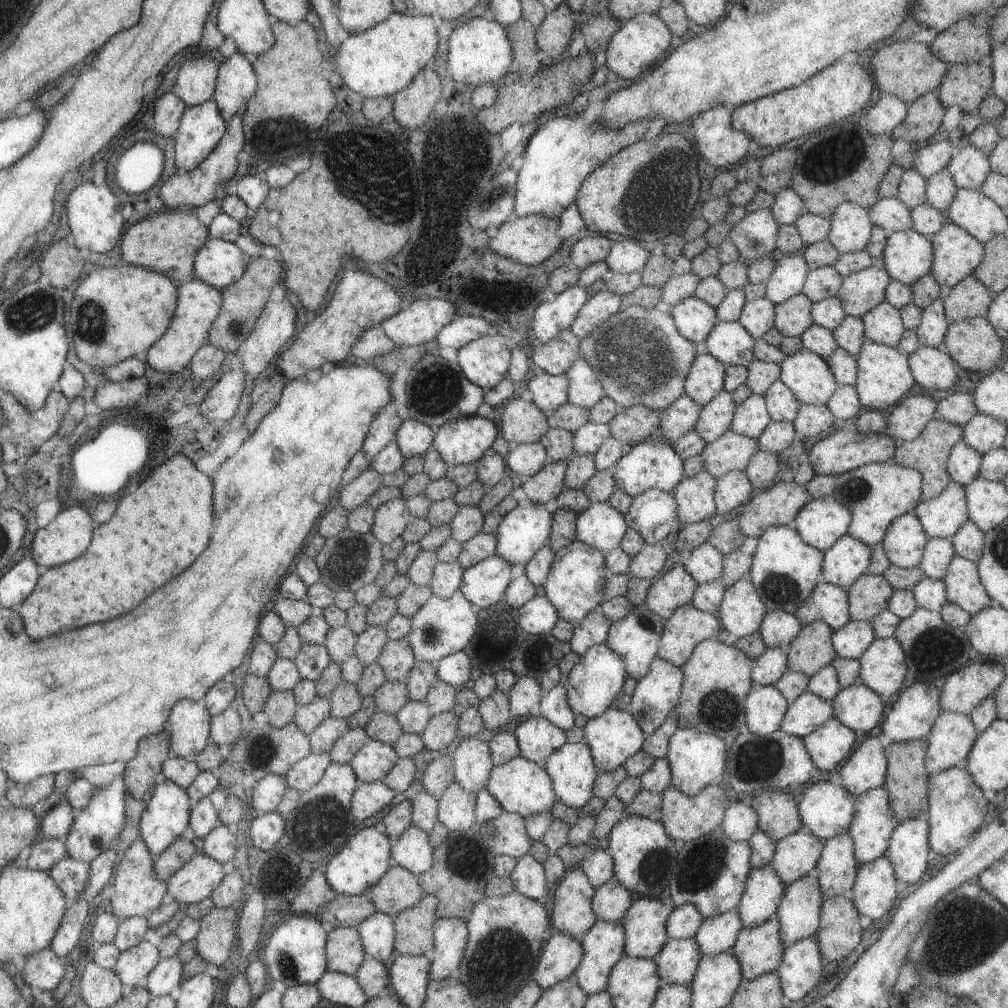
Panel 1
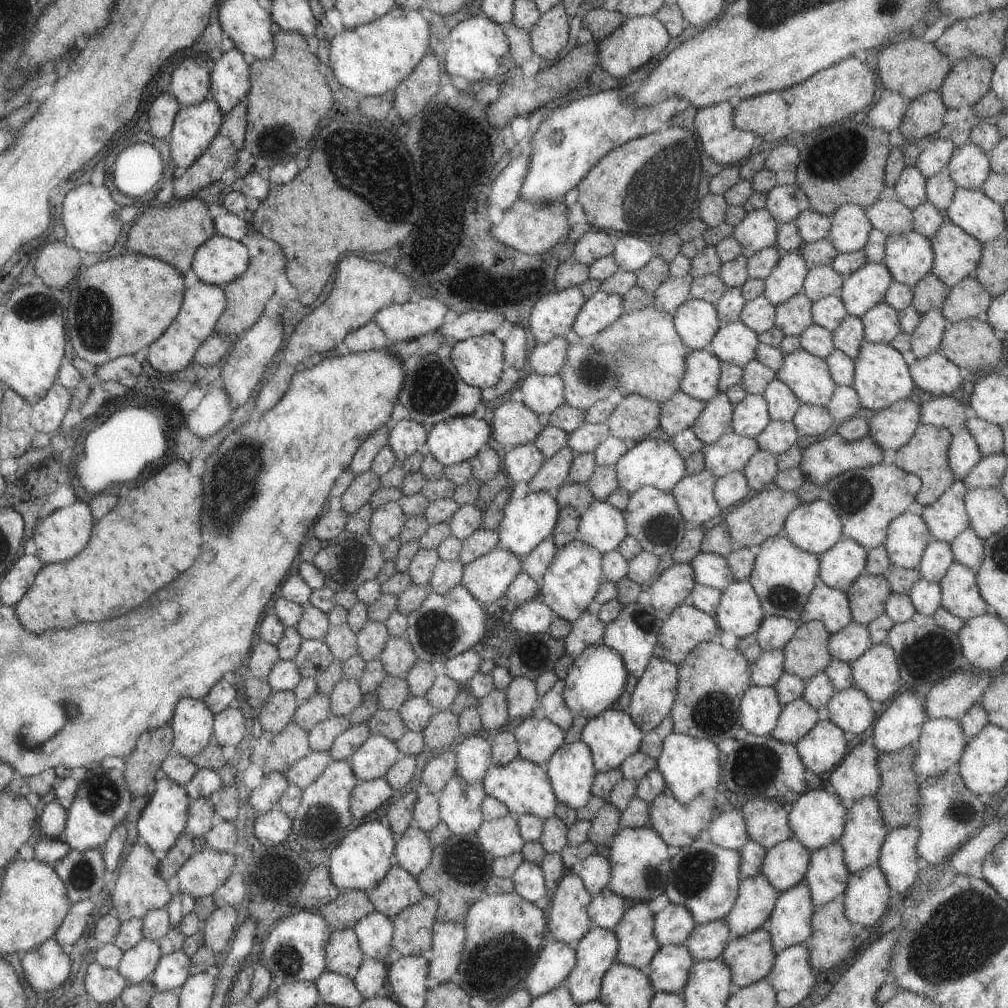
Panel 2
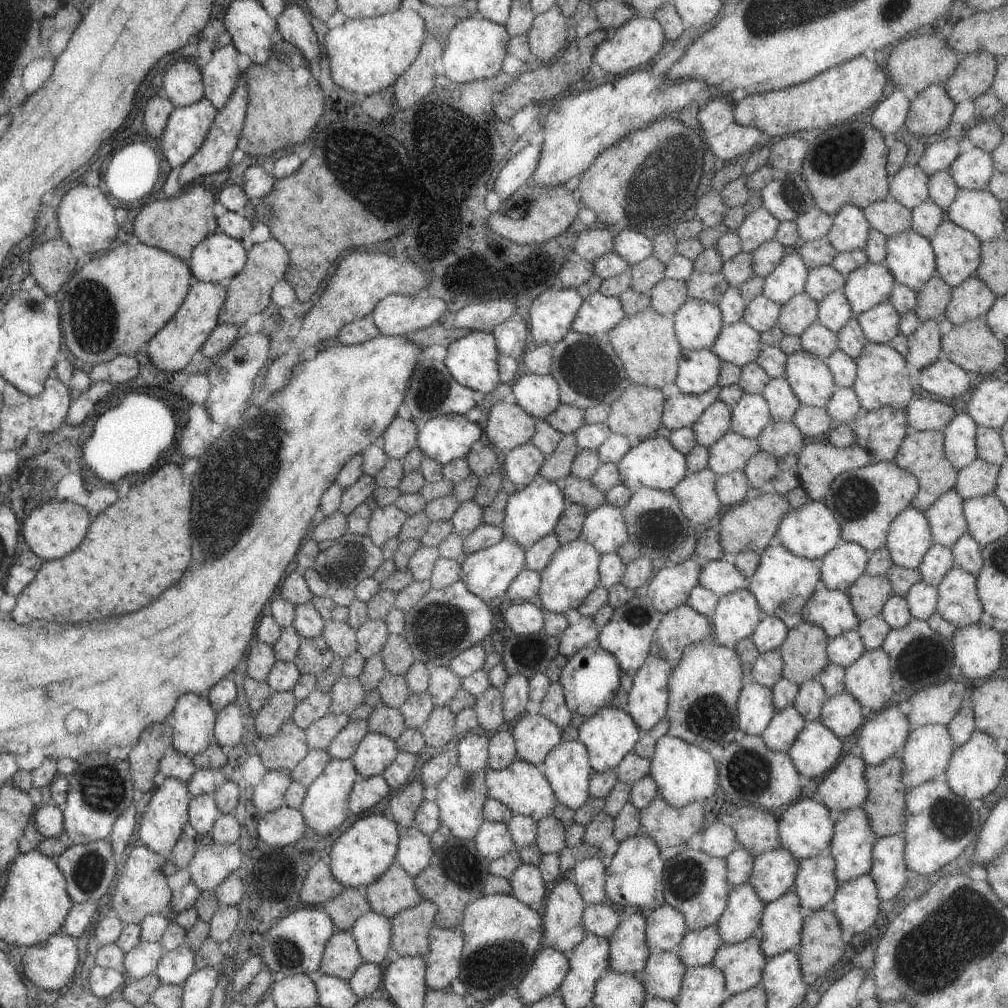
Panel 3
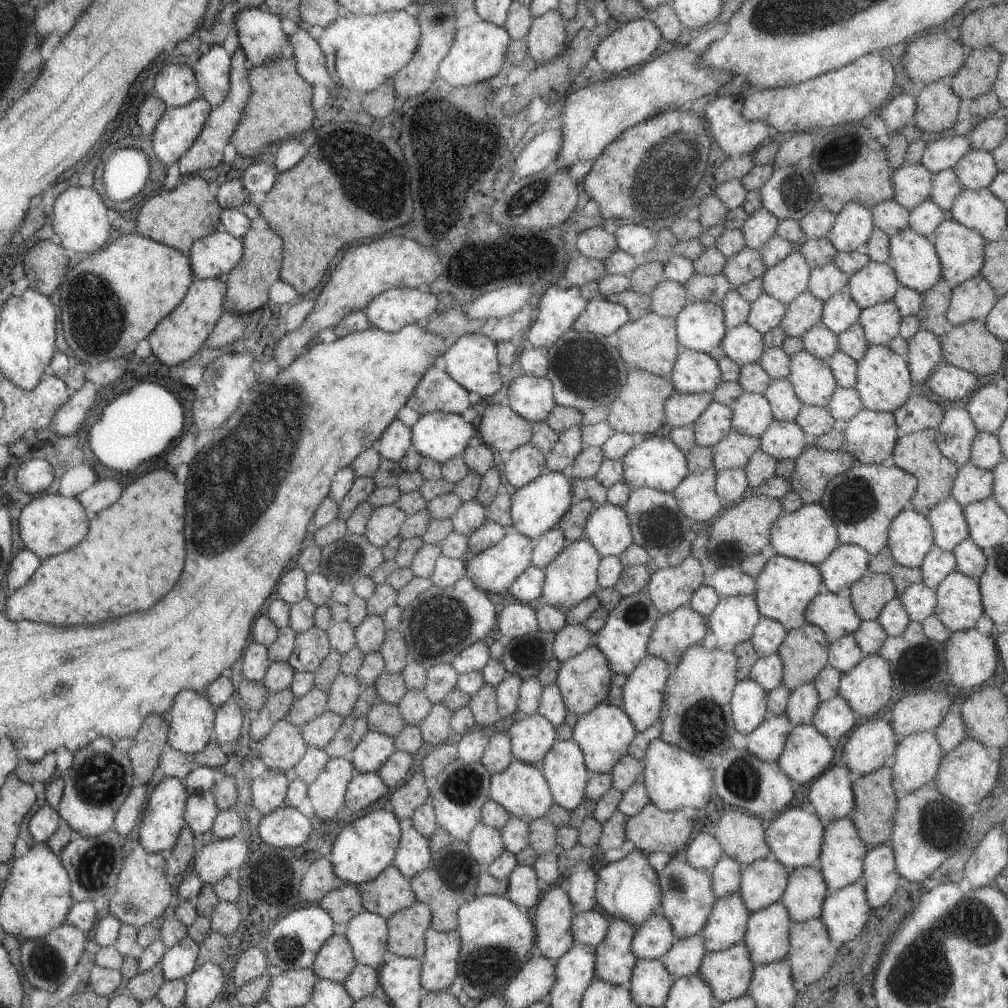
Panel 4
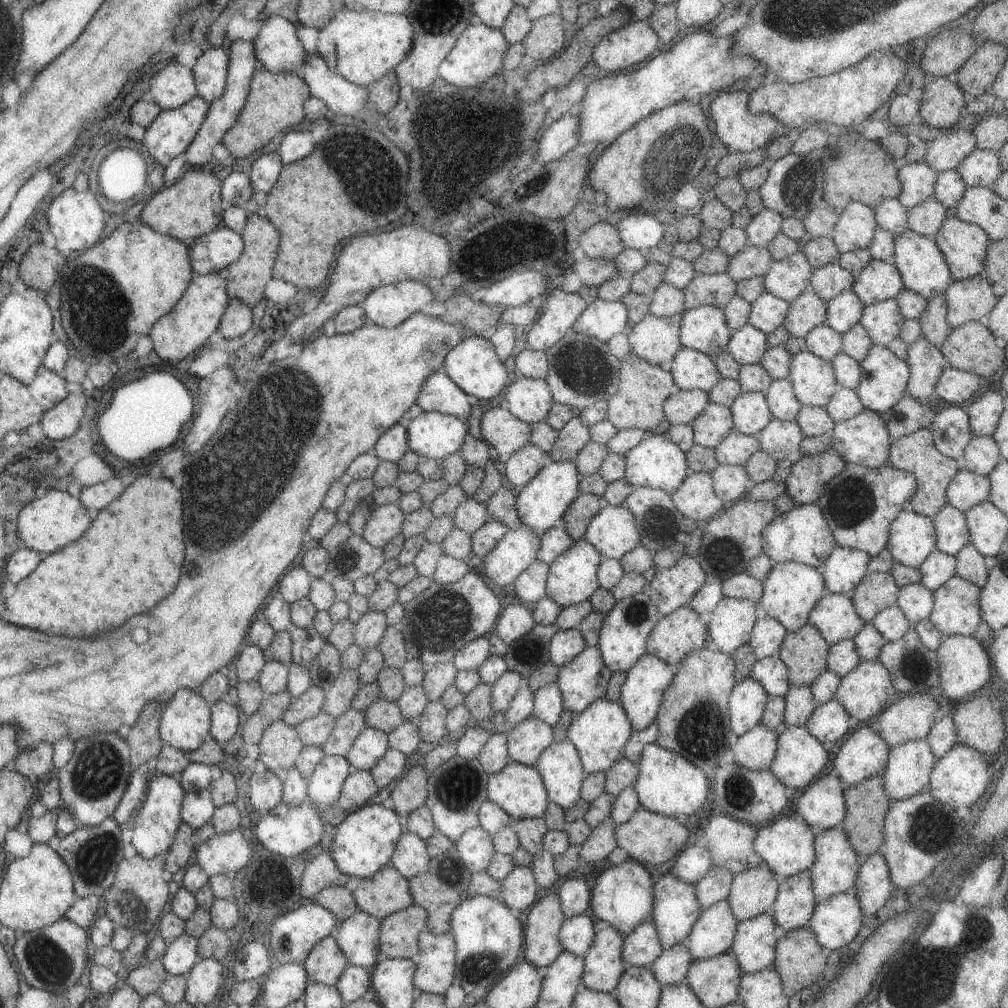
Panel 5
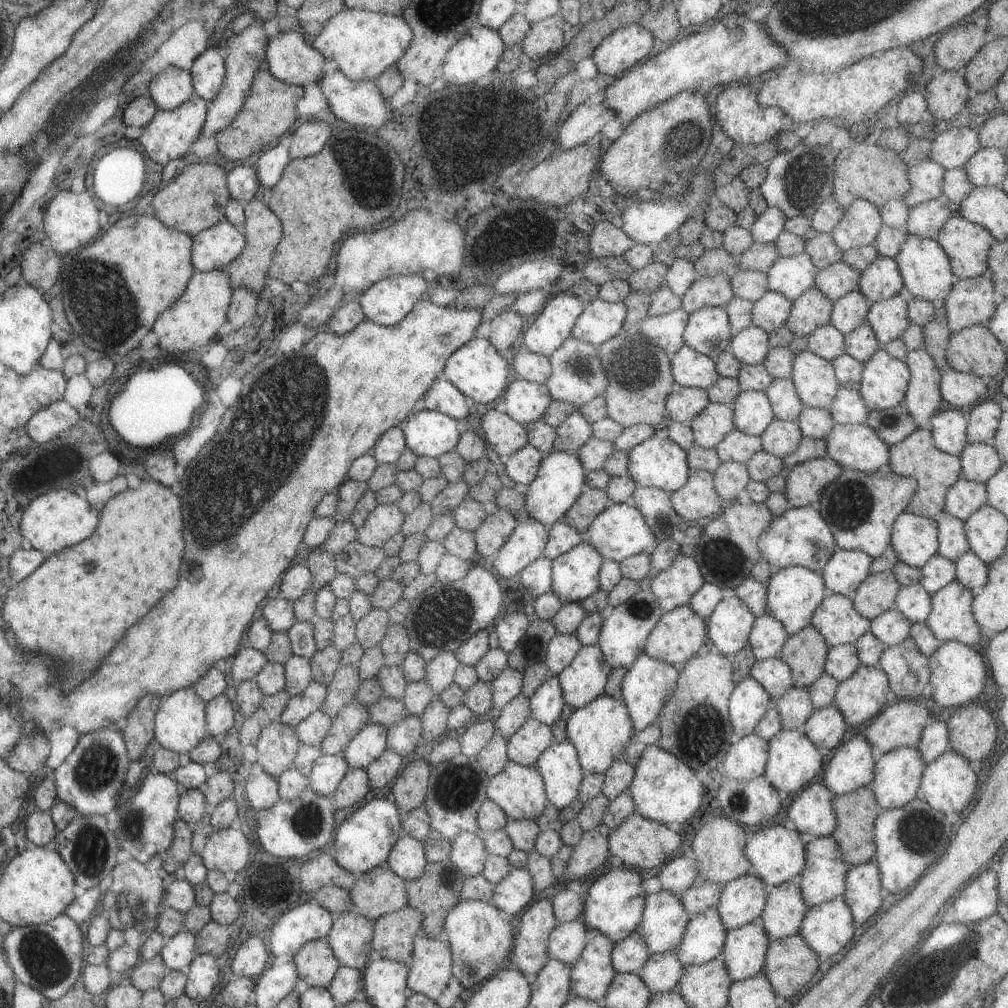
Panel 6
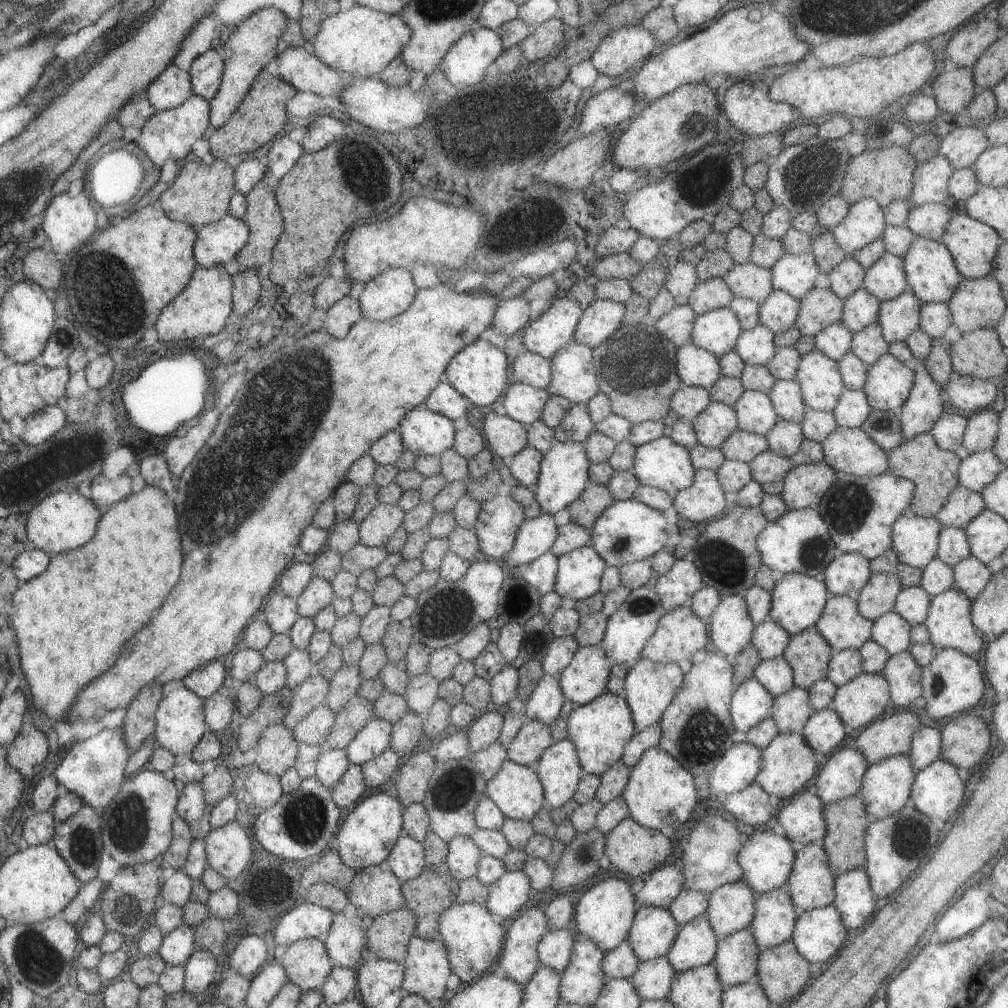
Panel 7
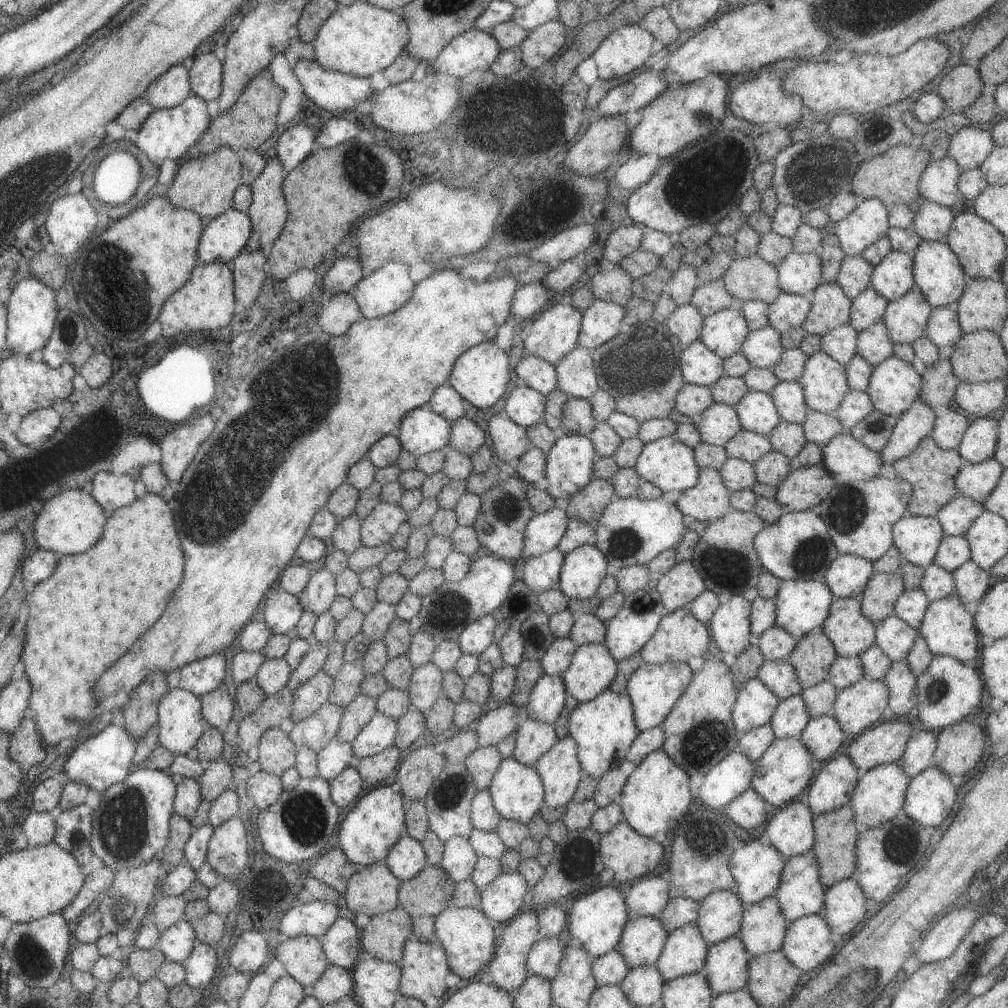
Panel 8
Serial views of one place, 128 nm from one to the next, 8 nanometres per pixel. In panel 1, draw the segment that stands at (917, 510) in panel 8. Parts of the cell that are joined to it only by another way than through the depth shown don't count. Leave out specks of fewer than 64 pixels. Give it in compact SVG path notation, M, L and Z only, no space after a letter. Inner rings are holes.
M933 418L914 439L897 444L889 462L918 470L922 476L920 498L930 499L941 493L950 481L946 471L946 458L950 448L959 440L962 440L962 427L943 419Z

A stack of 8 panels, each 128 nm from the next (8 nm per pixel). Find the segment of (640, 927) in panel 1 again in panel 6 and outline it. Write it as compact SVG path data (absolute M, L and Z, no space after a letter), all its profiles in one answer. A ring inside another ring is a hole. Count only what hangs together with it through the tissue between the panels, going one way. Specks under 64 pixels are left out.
M601 933L586 942L570 970L571 996L596 1001L605 994L616 973L610 965L613 948L611 939Z

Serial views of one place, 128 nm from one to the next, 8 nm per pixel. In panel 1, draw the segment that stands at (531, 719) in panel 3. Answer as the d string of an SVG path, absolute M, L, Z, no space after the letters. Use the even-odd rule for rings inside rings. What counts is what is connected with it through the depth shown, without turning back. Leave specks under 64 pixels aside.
M534 714L527 716L527 720L519 721L519 724L514 728L514 737L518 742L518 755L526 758L528 761L538 764L540 767L544 765L547 757L566 742L564 731L544 718L537 717Z

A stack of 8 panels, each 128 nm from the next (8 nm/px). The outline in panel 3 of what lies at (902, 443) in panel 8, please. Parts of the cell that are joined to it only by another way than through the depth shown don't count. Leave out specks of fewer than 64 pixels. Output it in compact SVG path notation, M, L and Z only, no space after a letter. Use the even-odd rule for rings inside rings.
M923 322L906 338L907 352L904 360L906 364L917 371L923 370L931 362L940 358L939 328L935 322Z

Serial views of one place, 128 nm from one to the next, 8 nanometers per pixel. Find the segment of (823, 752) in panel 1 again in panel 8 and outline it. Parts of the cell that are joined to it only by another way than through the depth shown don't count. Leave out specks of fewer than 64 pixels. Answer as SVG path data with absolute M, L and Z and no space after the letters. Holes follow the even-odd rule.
M774 737L773 742L755 762L750 780L751 790L754 790L765 802L778 808L802 797L813 776L813 770L809 765L811 758L811 753L798 738Z

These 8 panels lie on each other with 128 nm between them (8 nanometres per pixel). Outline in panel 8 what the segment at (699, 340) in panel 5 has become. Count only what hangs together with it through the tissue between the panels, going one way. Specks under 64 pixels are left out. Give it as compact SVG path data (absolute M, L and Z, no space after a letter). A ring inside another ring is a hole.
M734 306L718 310L703 317L699 339L705 348L724 359L740 350L743 339L748 335L746 320Z

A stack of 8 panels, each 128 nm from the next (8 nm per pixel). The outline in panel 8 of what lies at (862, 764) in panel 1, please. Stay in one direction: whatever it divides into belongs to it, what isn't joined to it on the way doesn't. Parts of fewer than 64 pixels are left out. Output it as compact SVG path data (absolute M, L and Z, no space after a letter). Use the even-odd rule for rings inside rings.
M799 797L786 805L783 805L776 811L776 813L765 824L765 828L758 841L765 846L772 846L779 854L786 858L809 852L814 843L814 828L812 822L814 815L802 798Z

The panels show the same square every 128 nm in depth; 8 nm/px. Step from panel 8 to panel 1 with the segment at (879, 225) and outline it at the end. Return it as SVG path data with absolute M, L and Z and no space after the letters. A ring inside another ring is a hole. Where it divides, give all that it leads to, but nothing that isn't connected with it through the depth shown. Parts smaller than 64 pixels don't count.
M852 202L838 204L829 215L826 239L839 253L858 251L867 244L872 227L868 209Z

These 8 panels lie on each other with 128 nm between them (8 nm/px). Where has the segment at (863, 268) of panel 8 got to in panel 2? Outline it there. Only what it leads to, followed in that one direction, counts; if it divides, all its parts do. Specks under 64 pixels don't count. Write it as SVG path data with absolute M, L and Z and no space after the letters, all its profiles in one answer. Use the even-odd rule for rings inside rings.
M829 265L816 266L808 269L801 291L811 302L815 302L837 292L843 279Z

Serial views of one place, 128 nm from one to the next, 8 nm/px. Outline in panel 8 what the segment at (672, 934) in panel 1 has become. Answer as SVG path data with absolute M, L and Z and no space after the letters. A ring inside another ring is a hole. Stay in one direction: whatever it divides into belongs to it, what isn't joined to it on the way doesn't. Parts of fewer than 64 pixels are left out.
M613 949L595 957L591 963L591 972L595 982L599 985L618 985L629 972L622 954Z

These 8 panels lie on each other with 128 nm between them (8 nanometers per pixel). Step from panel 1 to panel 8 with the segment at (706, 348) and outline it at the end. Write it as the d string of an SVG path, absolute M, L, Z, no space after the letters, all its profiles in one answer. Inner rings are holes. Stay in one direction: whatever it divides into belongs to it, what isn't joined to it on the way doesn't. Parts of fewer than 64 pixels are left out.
M769 325L749 331L743 339L739 352L751 367L771 368L779 360L784 348L780 343L780 333Z

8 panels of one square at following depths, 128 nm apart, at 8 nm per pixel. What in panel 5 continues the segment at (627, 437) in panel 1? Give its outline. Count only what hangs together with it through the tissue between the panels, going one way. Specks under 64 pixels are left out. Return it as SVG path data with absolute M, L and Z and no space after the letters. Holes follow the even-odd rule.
M630 352L619 363L618 387L615 394L607 400L605 419L617 430L641 429L649 432L663 420L662 402L679 391L670 372L665 372L661 367L649 364Z

